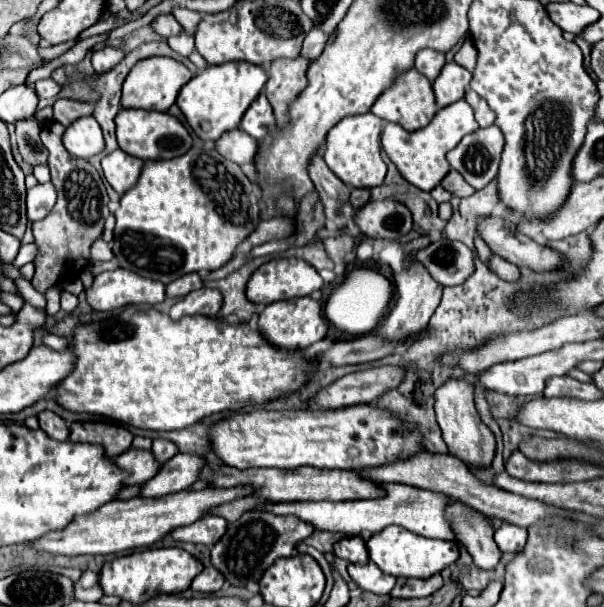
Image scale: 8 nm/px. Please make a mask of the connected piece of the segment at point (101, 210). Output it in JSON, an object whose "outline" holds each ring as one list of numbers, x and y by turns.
{"outline":[[46,121,40,133,44,147,48,149,48,167,52,183,56,185,58,201,46,219,34,221,34,243,40,255,34,259,36,273,32,277,32,287,40,293,66,279,68,275,80,273,90,263,90,245,102,235,108,211,108,193,100,173,84,159,74,159,62,145,64,127,56,121]]}

